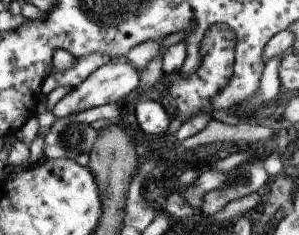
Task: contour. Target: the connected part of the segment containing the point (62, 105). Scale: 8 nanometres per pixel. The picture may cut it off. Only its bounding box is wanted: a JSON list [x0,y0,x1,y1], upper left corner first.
[51,59,140,119]

